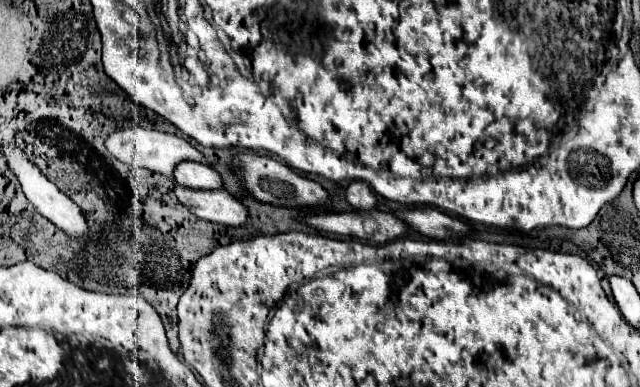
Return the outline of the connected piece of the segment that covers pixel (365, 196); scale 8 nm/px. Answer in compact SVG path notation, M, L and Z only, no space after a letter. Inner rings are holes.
M351 182L345 188L345 200L355 208L355 210L373 210L375 208L375 194L371 192L371 188L365 182Z

